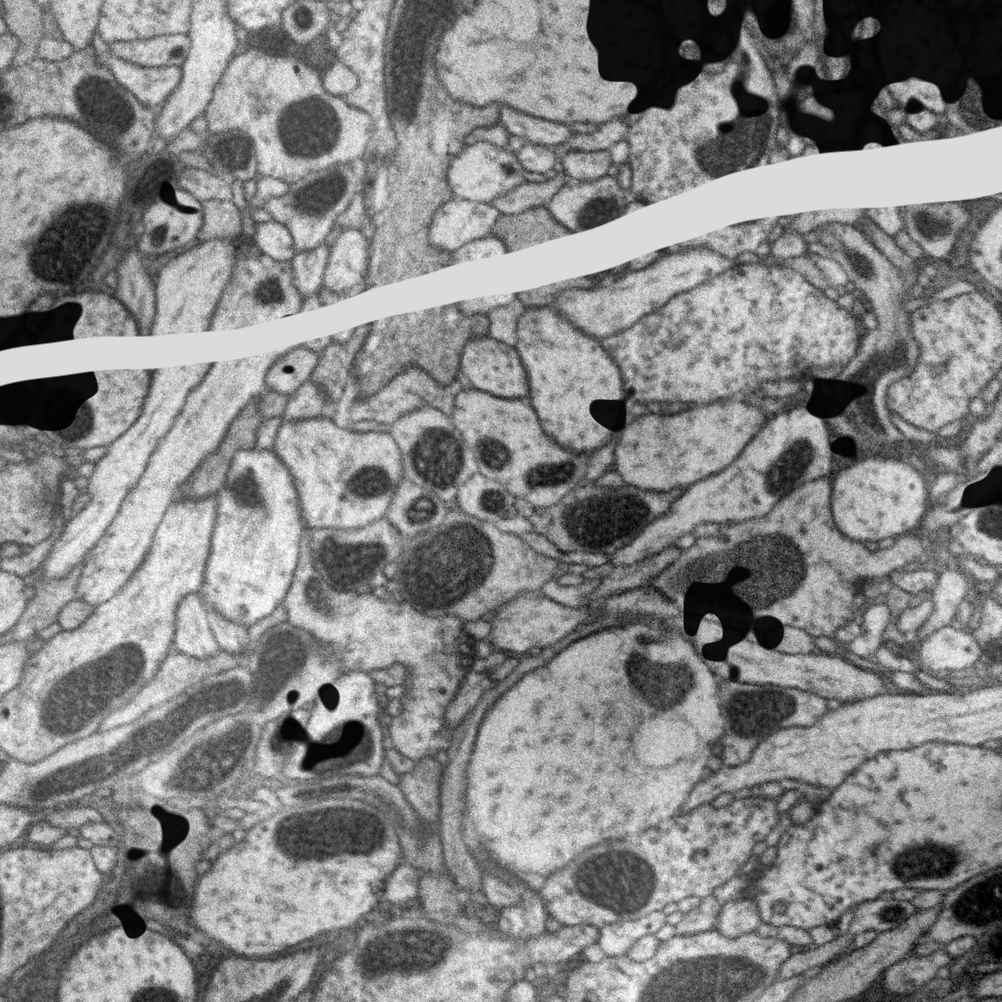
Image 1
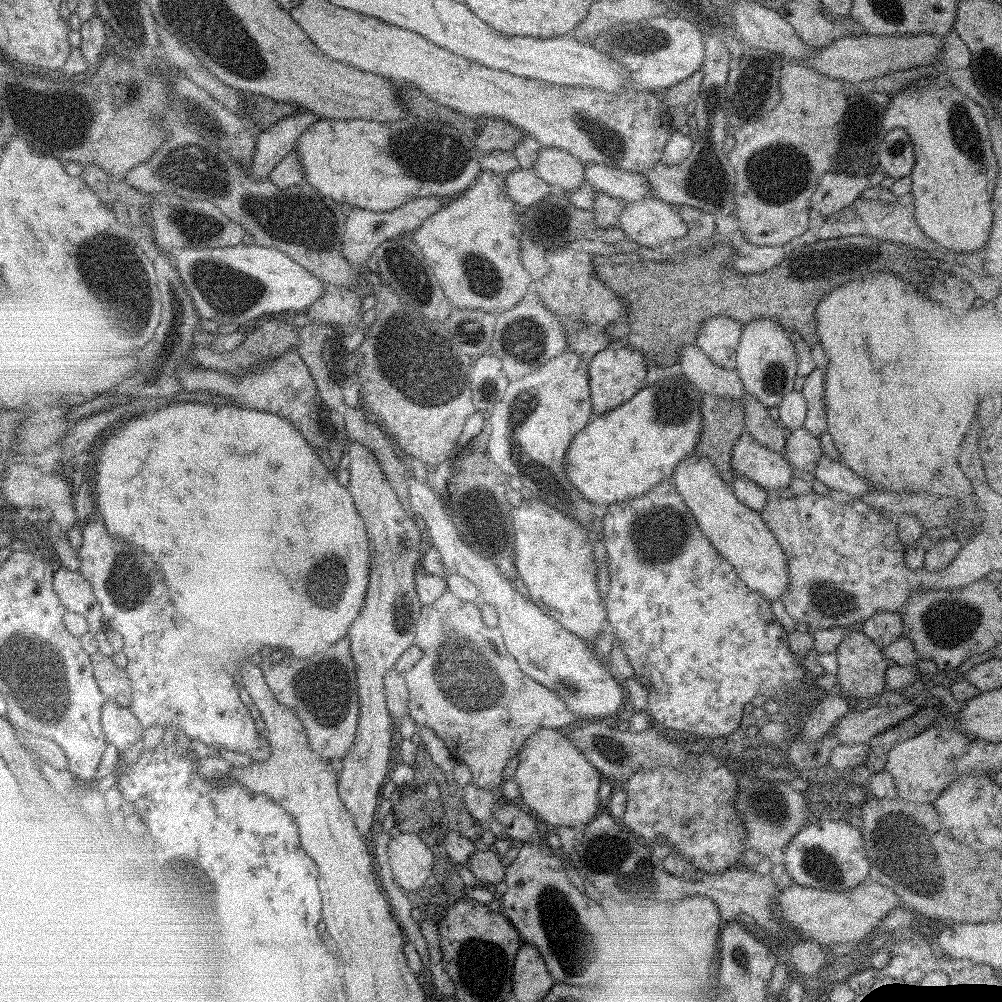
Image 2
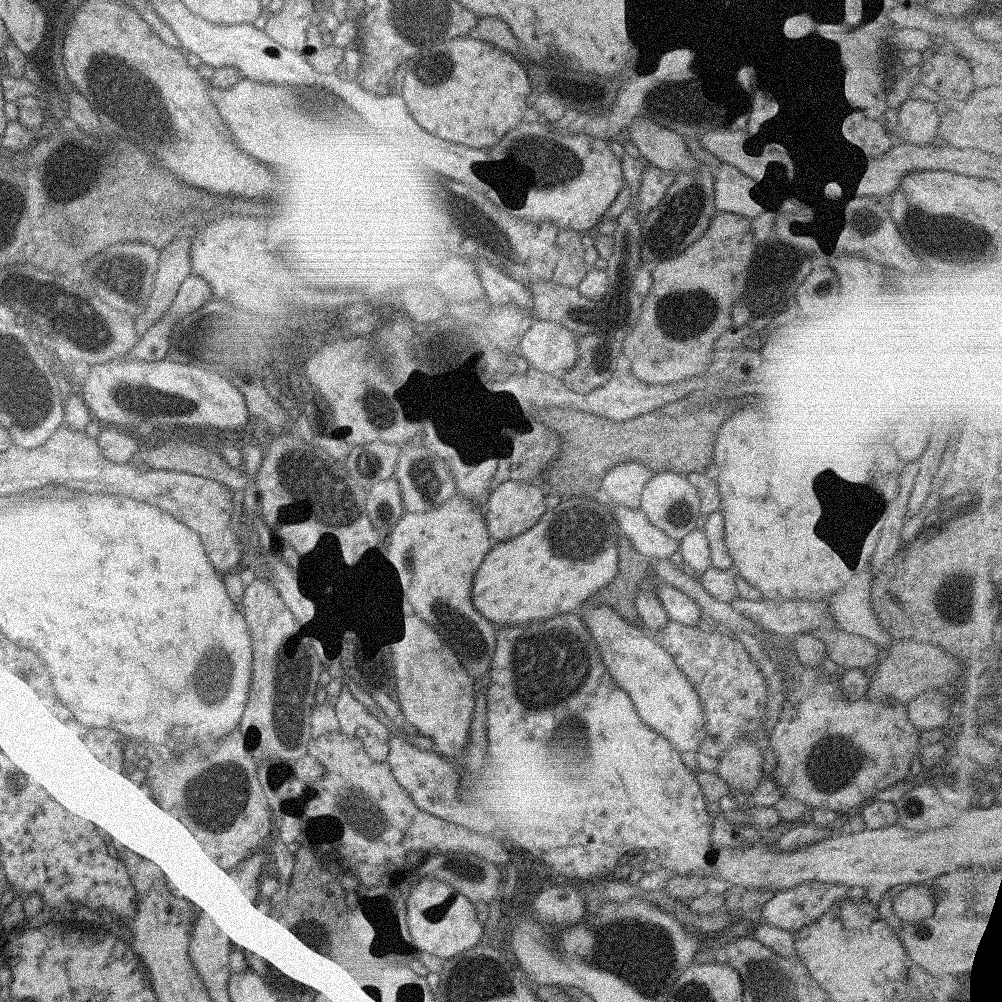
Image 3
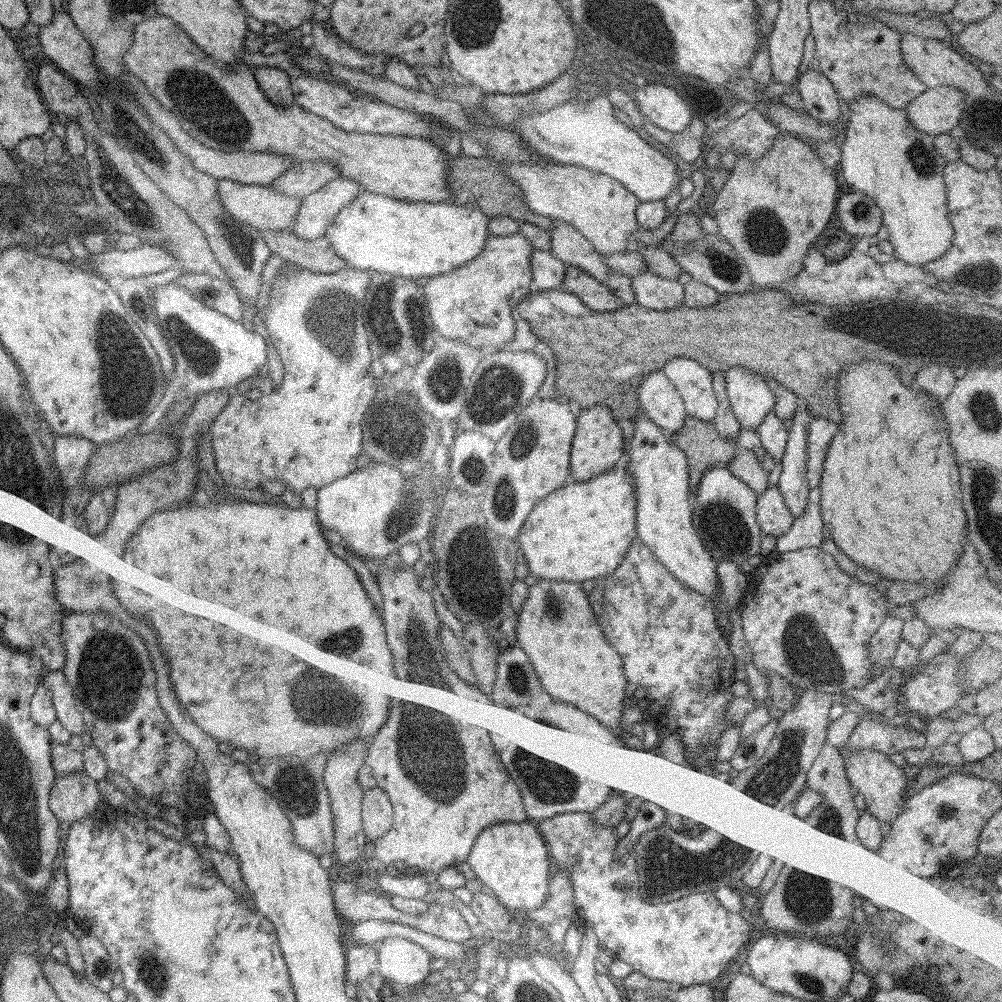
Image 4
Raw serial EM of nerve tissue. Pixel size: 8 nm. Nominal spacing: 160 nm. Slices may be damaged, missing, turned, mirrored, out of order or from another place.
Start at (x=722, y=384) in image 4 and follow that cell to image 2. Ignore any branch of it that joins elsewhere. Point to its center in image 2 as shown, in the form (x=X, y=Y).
(x=766, y=433)

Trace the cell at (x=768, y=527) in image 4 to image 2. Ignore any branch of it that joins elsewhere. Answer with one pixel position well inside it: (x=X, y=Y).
(x=803, y=452)

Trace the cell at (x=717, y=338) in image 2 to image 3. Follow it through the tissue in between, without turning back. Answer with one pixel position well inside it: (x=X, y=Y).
(x=624, y=483)

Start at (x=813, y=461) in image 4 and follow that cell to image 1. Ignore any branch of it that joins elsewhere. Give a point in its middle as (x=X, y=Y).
(x=534, y=129)

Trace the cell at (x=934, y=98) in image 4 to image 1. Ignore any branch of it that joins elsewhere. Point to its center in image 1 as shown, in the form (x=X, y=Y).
(x=214, y=42)

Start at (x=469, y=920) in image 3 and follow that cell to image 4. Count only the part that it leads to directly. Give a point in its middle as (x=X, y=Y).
(x=514, y=861)

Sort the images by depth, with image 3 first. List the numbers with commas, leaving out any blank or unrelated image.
3, 2, 1, 4

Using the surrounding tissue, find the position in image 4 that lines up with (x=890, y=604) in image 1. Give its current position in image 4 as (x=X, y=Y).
(x=429, y=893)

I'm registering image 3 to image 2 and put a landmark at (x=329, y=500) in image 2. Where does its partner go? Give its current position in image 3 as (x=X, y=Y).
(x=228, y=611)

